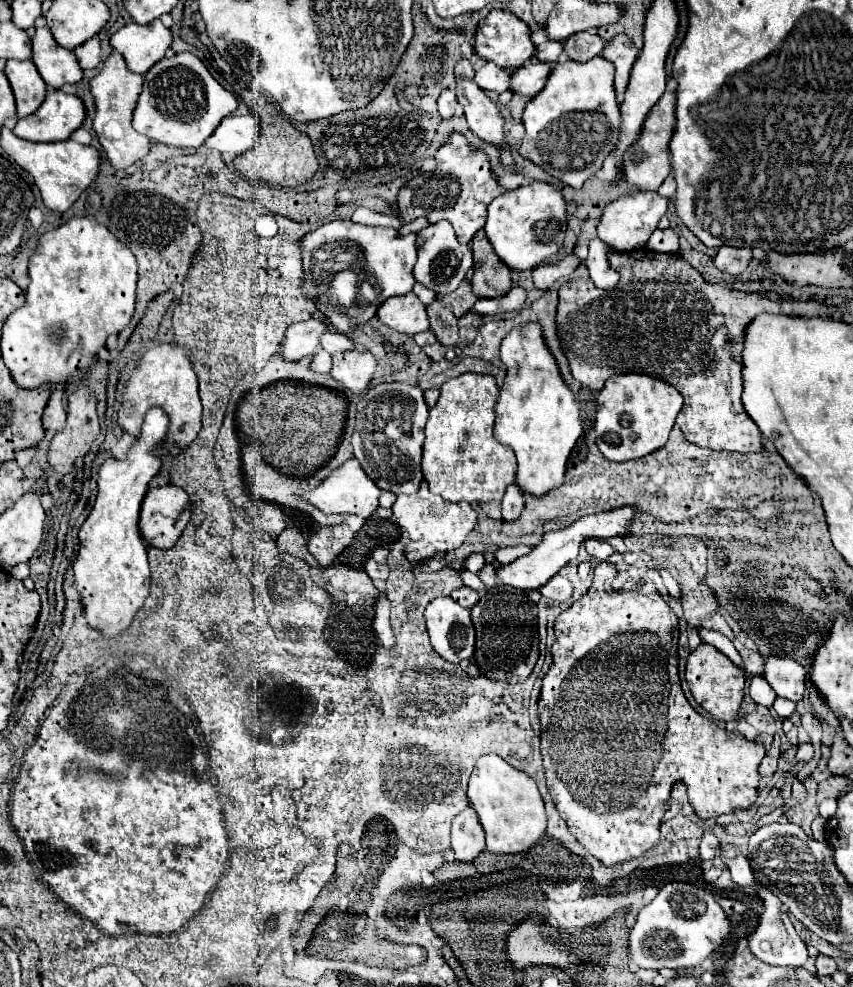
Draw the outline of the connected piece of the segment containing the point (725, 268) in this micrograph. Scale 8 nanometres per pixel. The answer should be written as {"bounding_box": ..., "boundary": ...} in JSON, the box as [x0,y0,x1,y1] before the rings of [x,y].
{"bounding_box":[713,247,751,275],"boundary":[[[719,247],[717,255],[713,257],[715,267],[729,275],[739,275],[747,269],[747,263],[751,261],[751,249],[735,249],[735,247]]]}

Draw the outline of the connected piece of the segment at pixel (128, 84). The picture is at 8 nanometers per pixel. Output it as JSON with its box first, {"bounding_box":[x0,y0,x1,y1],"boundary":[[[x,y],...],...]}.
{"bounding_box":[89,51,151,169],"boundary":[[[113,51],[107,57],[101,73],[97,77],[93,77],[89,83],[91,83],[91,93],[93,93],[95,105],[97,105],[97,115],[95,115],[95,121],[93,121],[93,129],[99,137],[101,145],[103,145],[103,151],[107,153],[111,165],[115,169],[125,169],[125,167],[137,163],[151,149],[151,139],[137,133],[131,127],[133,109],[135,109],[137,99],[143,91],[143,75],[131,73],[125,65],[125,59],[117,51]]]}

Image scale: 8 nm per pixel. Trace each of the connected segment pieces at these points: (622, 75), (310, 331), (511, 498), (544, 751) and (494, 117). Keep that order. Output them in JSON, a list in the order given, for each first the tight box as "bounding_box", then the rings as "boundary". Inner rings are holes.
[{"bounding_box":[601,35,637,95],"boundary":[[[615,35],[601,51],[601,57],[609,59],[615,65],[615,93],[623,95],[629,83],[631,67],[637,59],[637,49],[633,41],[627,35]]]},{"bounding_box":[283,319,327,363],"boundary":[[[307,319],[301,323],[295,323],[287,329],[283,339],[283,359],[287,363],[299,361],[311,353],[315,353],[319,345],[319,337],[327,331],[327,325],[317,319]]]},{"bounding_box":[501,485,525,521],"boundary":[[[509,485],[503,495],[503,501],[501,501],[503,521],[515,521],[521,515],[523,505],[525,505],[525,499],[523,499],[521,491],[517,491],[517,485]]]},{"bounding_box":[539,563,765,867],"boundary":[[[599,563],[595,567],[593,583],[589,591],[575,601],[569,609],[565,609],[557,619],[555,619],[555,643],[553,643],[553,663],[543,677],[543,687],[539,695],[539,719],[541,719],[541,755],[543,755],[543,767],[545,767],[545,777],[547,777],[547,789],[551,793],[553,803],[557,805],[559,815],[565,819],[567,829],[575,835],[575,839],[603,865],[611,867],[629,859],[635,859],[643,855],[645,851],[653,849],[659,843],[659,825],[669,809],[671,801],[671,787],[677,781],[677,763],[681,763],[681,751],[689,747],[689,803],[695,809],[695,815],[699,819],[711,819],[719,817],[725,813],[731,813],[735,809],[749,809],[755,799],[757,799],[757,787],[759,787],[759,773],[757,767],[761,759],[765,757],[765,745],[757,741],[745,739],[739,731],[727,731],[721,729],[715,721],[705,719],[699,715],[689,701],[685,699],[679,683],[679,671],[677,671],[677,641],[679,641],[679,629],[677,629],[677,615],[671,611],[667,601],[659,595],[657,587],[653,581],[631,581],[631,591],[613,591],[611,581],[615,579],[615,565],[611,563]],[[605,649],[633,649],[631,653],[627,651],[605,651]]]},{"bounding_box":[455,77,513,167],"boundary":[[[457,77],[455,79],[455,93],[457,93],[459,103],[465,109],[469,129],[479,139],[497,145],[501,151],[501,163],[507,167],[513,167],[511,147],[505,141],[503,117],[501,117],[501,111],[497,109],[497,105],[485,95],[485,91],[473,79]]]}]

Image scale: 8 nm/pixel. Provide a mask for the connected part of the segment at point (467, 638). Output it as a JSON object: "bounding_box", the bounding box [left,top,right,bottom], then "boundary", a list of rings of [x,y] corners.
{"bounding_box":[425,597,475,665],"boundary":[[[439,597],[427,605],[425,623],[431,647],[439,657],[453,665],[473,657],[475,631],[469,609],[451,597]]]}

